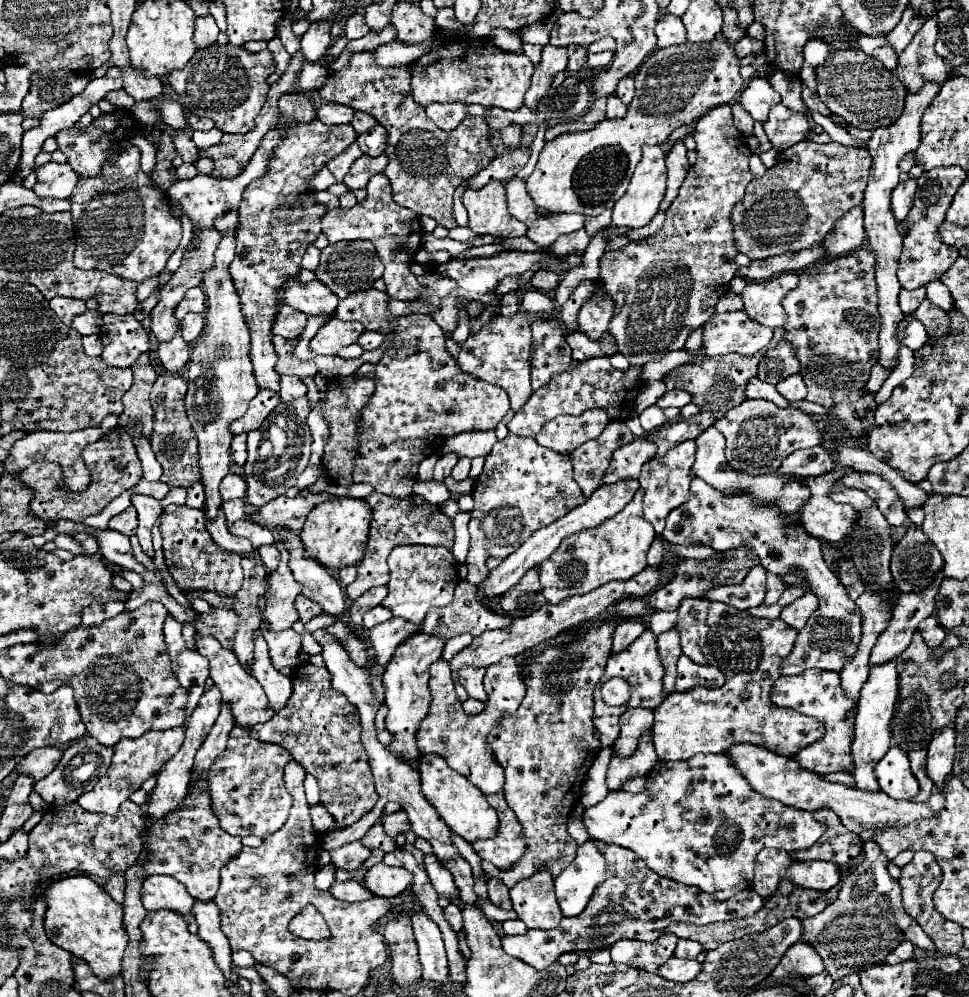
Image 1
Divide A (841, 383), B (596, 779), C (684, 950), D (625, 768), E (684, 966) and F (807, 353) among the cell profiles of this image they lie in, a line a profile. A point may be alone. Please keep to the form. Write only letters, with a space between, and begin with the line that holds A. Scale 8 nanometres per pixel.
A F
B
C
D
E

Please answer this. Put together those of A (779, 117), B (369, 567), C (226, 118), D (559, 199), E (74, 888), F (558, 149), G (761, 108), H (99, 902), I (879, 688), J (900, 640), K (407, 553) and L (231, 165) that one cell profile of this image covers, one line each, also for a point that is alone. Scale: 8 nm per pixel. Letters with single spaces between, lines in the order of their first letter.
A
B
C
D F
E H
G
I
J
K
L

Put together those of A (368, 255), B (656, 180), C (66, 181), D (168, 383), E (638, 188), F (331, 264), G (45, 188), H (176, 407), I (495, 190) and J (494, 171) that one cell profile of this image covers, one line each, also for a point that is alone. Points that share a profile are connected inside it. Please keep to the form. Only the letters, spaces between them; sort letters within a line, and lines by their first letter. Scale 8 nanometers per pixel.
A F
B E
C G
D H
I
J

